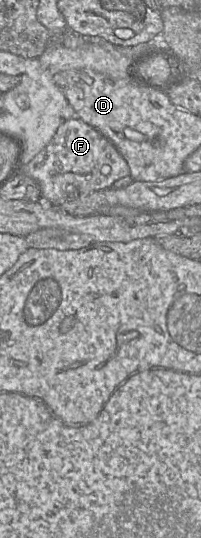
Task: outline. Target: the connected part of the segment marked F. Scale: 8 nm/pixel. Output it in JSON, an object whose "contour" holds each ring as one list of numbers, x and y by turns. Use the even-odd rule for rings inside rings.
{"contour":[[78,117,64,120,49,144,18,172,34,179,40,186,41,199,59,207,67,200,67,191,81,196,108,189,128,175,130,168,115,145,98,130]]}

